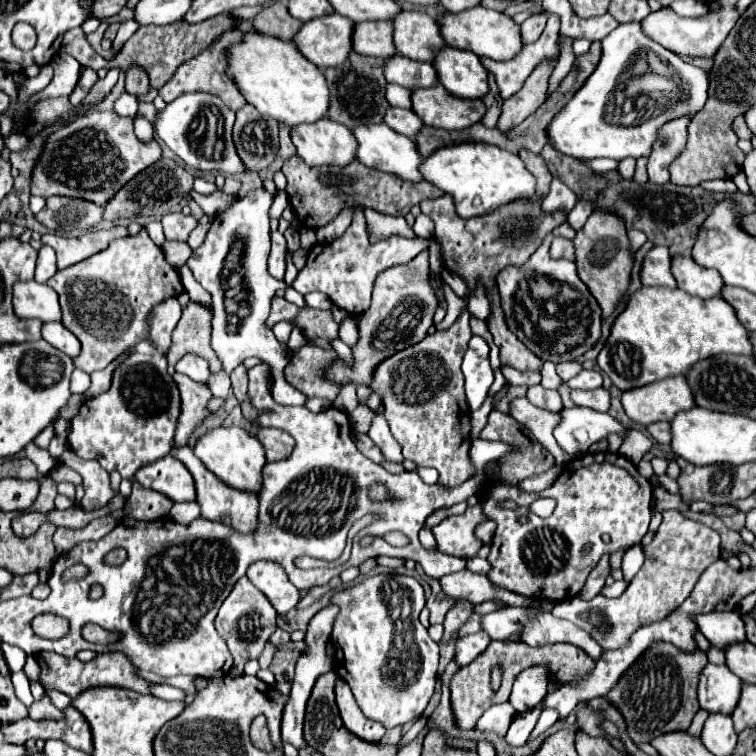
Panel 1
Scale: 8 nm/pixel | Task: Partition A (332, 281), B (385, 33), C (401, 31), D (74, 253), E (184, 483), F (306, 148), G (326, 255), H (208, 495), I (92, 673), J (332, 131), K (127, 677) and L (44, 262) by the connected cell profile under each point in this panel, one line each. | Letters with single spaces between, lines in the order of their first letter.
A G
B
C
D
E
F J
H
I K
L

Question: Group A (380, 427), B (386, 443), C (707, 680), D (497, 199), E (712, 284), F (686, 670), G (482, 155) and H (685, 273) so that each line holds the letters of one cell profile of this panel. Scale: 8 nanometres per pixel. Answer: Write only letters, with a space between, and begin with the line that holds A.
A B
C
D G
E H
F

